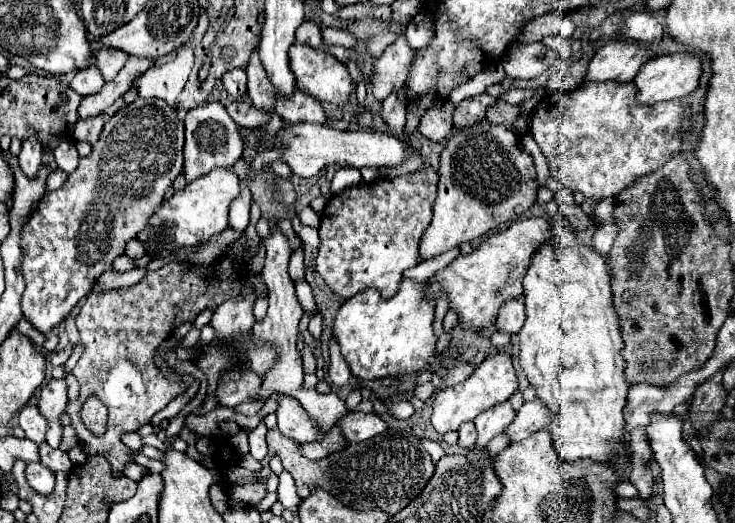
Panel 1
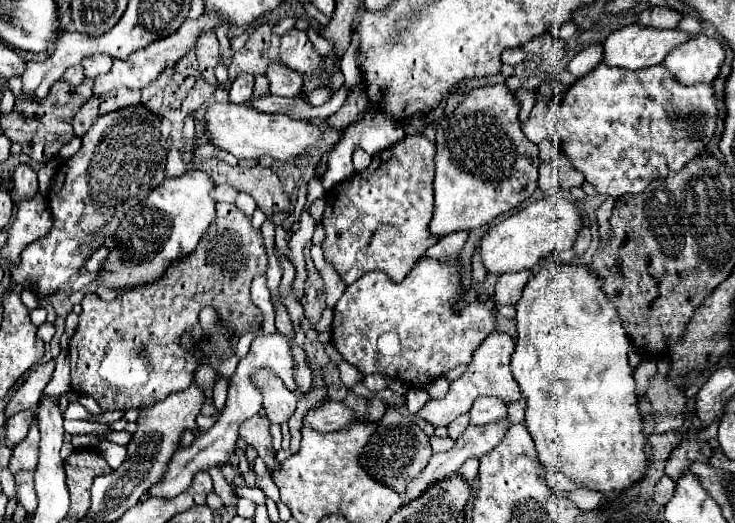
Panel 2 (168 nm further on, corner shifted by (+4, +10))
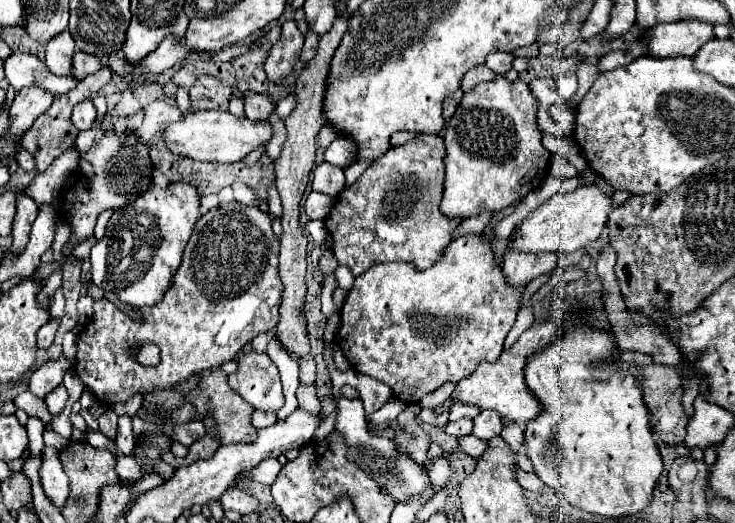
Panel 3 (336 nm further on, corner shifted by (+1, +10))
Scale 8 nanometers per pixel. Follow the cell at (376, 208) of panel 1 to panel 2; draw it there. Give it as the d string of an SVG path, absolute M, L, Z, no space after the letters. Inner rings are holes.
M425 134L405 136L399 144L379 152L373 156L373 160L381 160L385 164L379 164L377 168L367 168L363 172L355 172L349 180L337 184L325 194L325 214L323 214L323 228L325 228L325 240L323 240L323 254L325 260L331 262L337 270L337 274L343 278L345 284L353 284L363 274L371 270L385 272L393 282L401 282L409 270L415 266L415 262L425 256L427 248L431 248L439 238L433 238L429 232L429 222L433 216L433 178L435 178L435 144L429 142Z

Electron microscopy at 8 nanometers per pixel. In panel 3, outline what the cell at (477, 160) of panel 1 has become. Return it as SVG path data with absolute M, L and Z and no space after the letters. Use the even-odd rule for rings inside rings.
M496 76L492 82L478 84L472 92L466 92L454 116L446 124L444 144L446 144L446 182L440 212L448 218L472 218L482 212L502 212L508 206L516 206L526 198L530 190L536 190L550 176L552 154L540 142L540 130L536 124L538 104L526 82L508 82Z

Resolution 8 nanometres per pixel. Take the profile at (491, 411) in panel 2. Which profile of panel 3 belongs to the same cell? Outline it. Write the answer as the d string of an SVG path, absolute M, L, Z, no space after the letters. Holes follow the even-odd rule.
M482 410L474 418L474 430L472 430L472 434L478 436L480 440L484 440L484 442L488 442L490 438L498 436L500 430L502 430L502 418L494 410Z

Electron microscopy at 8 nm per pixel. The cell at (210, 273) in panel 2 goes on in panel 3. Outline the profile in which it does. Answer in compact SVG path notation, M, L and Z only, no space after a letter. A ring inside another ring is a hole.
M238 202L208 210L200 222L196 222L196 230L174 276L174 284L164 298L154 306L132 308L142 316L142 320L128 316L106 298L94 302L94 316L76 338L76 360L72 370L76 370L78 378L88 386L92 384L92 392L104 396L104 402L126 402L134 394L174 388L176 384L186 382L192 374L202 374L204 370L212 370L228 360L234 360L254 336L272 330L278 324L282 282L278 276L278 238L272 234L270 224L270 216L260 208ZM144 344L156 344L162 350L162 362L158 366L142 366L134 358L132 350L138 350Z

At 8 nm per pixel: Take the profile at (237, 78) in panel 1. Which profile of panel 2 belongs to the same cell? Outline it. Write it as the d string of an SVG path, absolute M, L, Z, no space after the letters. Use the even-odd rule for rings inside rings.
M239 74L237 80L231 84L229 98L233 104L247 104L253 98L253 76Z

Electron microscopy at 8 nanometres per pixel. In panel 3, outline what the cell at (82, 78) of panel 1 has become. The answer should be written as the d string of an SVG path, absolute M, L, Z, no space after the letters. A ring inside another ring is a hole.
M68 30L60 32L46 44L46 66L56 76L72 78L72 56L75 52L75 41Z

